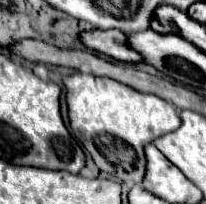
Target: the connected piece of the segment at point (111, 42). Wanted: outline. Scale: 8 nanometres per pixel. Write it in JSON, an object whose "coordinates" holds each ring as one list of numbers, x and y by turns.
{"coordinates":[[95,29,93,33,83,33,81,41,85,47,105,53,117,61,123,61,123,63,143,61,143,57,139,53,135,53,135,51,131,51,131,47,127,47,127,35,117,29,109,29,109,31]]}

